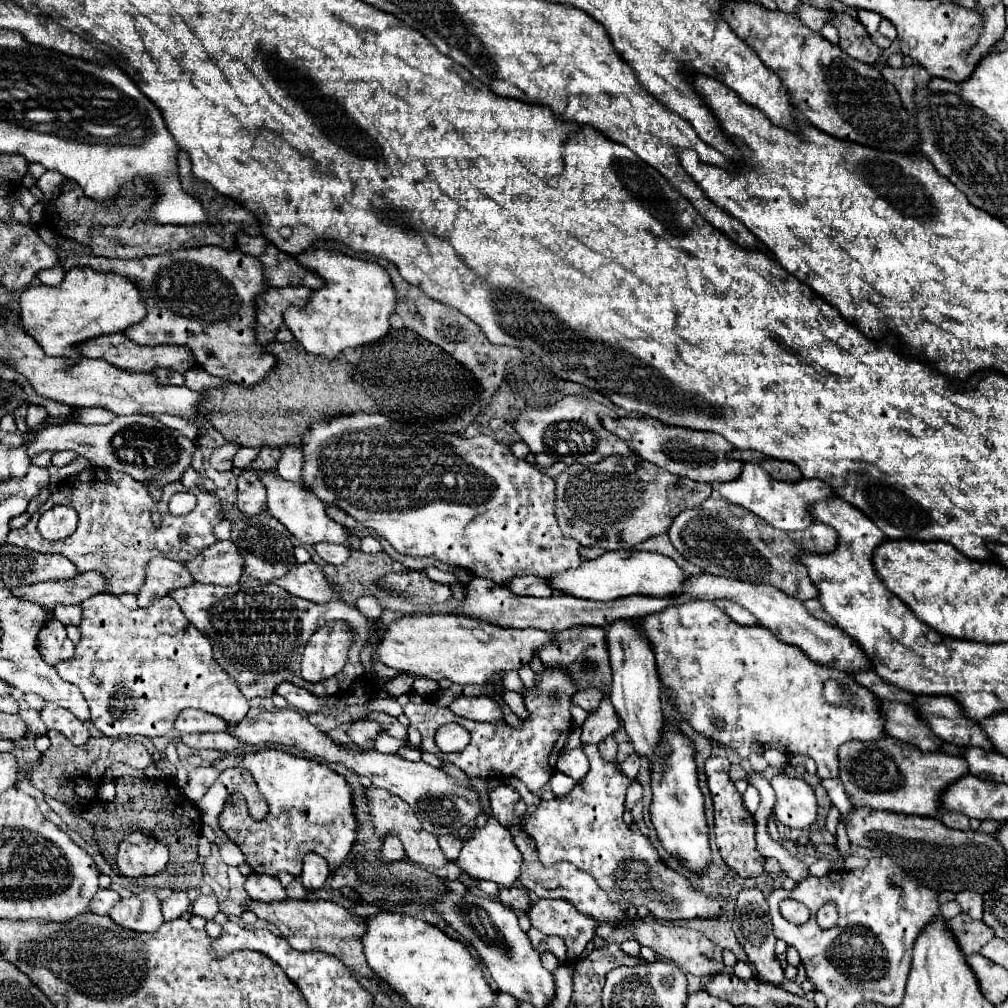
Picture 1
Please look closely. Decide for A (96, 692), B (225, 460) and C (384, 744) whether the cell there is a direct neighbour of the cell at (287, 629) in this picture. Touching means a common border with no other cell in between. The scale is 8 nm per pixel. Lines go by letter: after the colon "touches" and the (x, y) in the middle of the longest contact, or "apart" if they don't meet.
A: touches (210, 645)
B: apart
C: apart

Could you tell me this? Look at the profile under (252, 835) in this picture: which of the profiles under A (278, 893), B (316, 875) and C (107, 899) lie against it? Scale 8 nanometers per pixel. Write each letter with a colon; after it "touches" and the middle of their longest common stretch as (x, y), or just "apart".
A: touches (265, 873)
B: touches (318, 855)
C: apart

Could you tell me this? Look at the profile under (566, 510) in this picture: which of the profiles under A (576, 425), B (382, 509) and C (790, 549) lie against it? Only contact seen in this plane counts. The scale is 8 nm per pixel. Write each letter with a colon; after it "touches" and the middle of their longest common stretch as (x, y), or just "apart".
A: touches (601, 459)
B: touches (557, 518)
C: touches (687, 509)

